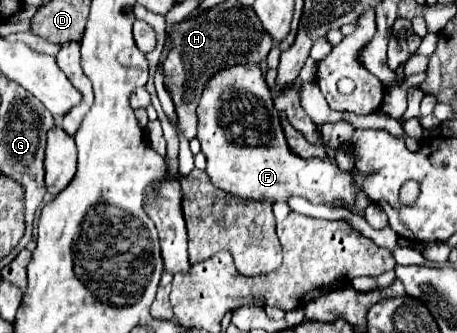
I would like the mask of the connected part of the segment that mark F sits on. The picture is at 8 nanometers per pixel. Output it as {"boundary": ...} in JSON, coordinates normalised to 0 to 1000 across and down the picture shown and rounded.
{"boundary":[[[516,195],[481,213],[455,243],[433,309],[433,417],[442,429],[442,459],[455,477],[451,520],[460,526],[468,562],[495,574],[499,586],[595,610],[630,610],[635,592],[665,592],[687,616],[761,634],[779,616],[783,556],[775,550],[770,520],[744,514],[726,477],[661,477],[635,453],[613,375],[613,339],[595,309],[595,279],[565,195]]]}

